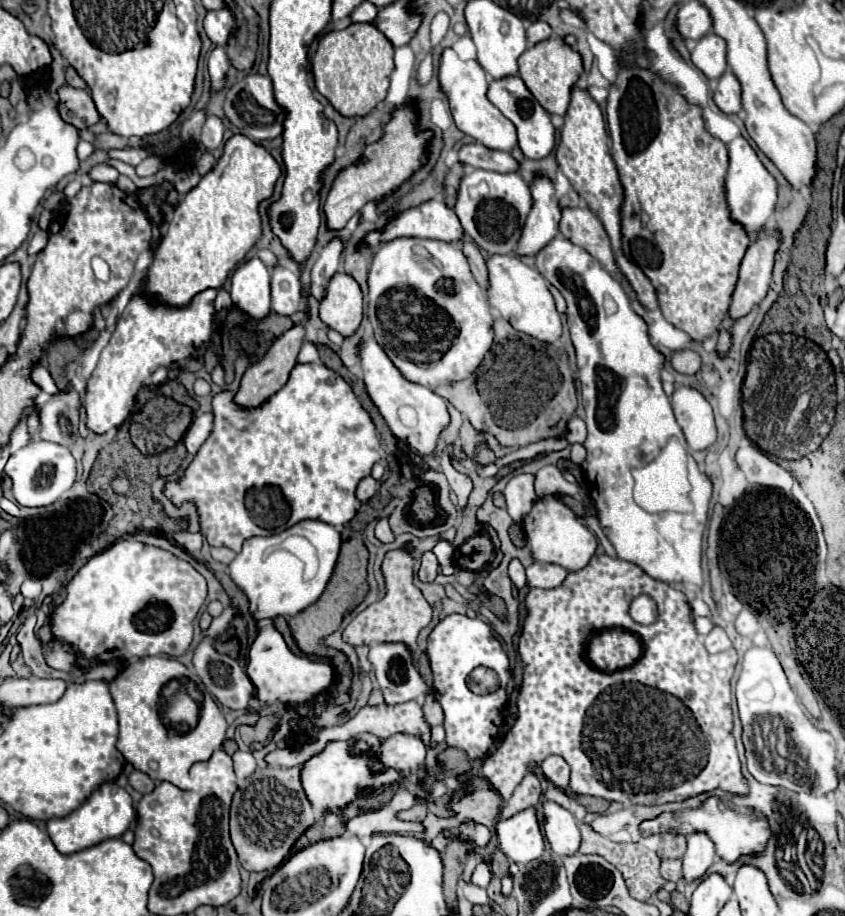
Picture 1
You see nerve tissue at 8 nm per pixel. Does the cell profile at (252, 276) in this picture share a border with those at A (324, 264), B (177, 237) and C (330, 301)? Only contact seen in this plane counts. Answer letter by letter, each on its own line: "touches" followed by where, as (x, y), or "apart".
A: apart
B: touches (235, 266)
C: apart

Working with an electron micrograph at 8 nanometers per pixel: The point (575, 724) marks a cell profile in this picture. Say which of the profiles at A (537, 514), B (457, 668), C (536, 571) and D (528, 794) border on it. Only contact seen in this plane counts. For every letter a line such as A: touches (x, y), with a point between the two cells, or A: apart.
A: touches (582, 567)
B: touches (491, 750)
C: touches (552, 587)
D: touches (518, 784)

